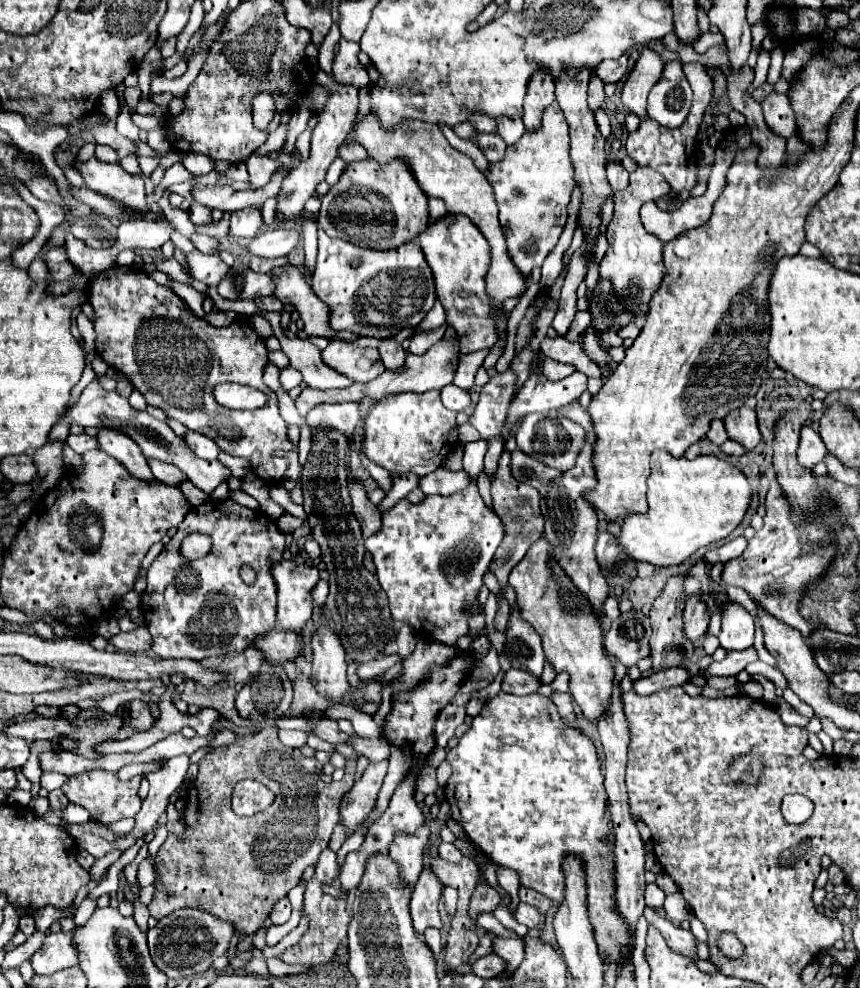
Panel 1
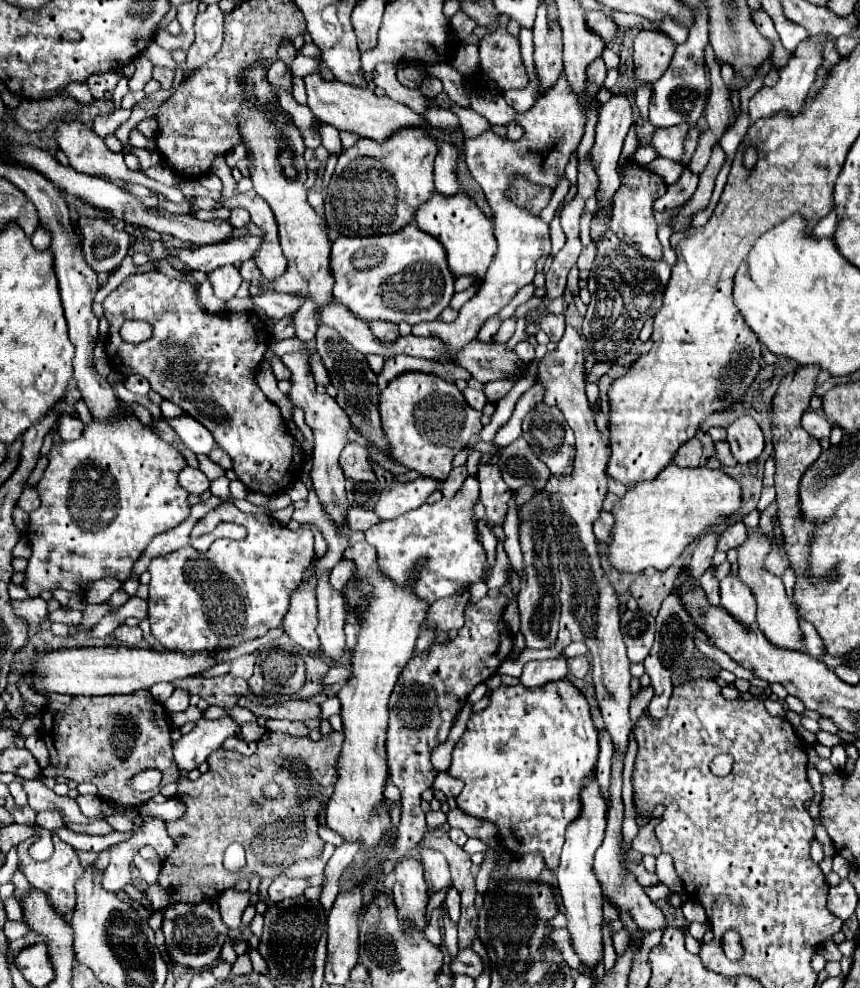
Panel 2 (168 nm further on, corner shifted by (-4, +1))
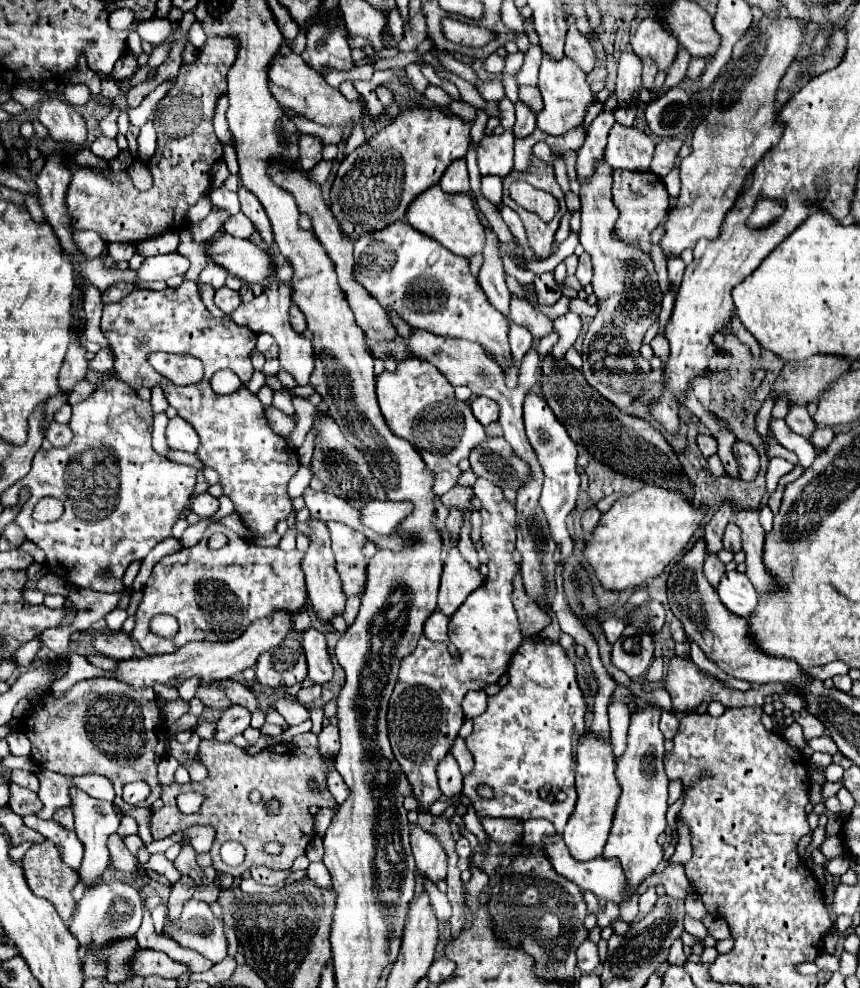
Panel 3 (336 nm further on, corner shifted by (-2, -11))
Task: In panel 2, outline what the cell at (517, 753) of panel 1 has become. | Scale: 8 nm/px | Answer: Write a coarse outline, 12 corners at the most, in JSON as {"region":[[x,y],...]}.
{"region":[[569,680],[501,686],[447,772],[555,870],[599,740]]}

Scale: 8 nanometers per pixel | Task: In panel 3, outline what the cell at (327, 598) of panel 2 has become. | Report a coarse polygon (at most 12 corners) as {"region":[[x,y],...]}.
{"region":[[309,516],[301,562],[317,618],[343,614],[327,524]]}

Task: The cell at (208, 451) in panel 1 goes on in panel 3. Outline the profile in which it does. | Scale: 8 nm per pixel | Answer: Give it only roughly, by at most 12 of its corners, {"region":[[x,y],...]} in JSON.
{"region":[[181,416],[167,424],[167,444],[195,452],[199,436]]}

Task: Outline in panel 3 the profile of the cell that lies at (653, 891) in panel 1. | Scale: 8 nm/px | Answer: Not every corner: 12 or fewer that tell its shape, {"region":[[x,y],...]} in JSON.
{"region":[[650,887],[639,896],[639,912],[645,916],[655,906],[658,895]]}

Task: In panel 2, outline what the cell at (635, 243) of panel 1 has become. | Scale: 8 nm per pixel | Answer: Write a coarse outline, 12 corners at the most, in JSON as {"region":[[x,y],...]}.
{"region":[[627,162],[611,230],[645,258],[663,260],[653,202],[665,182]]}

